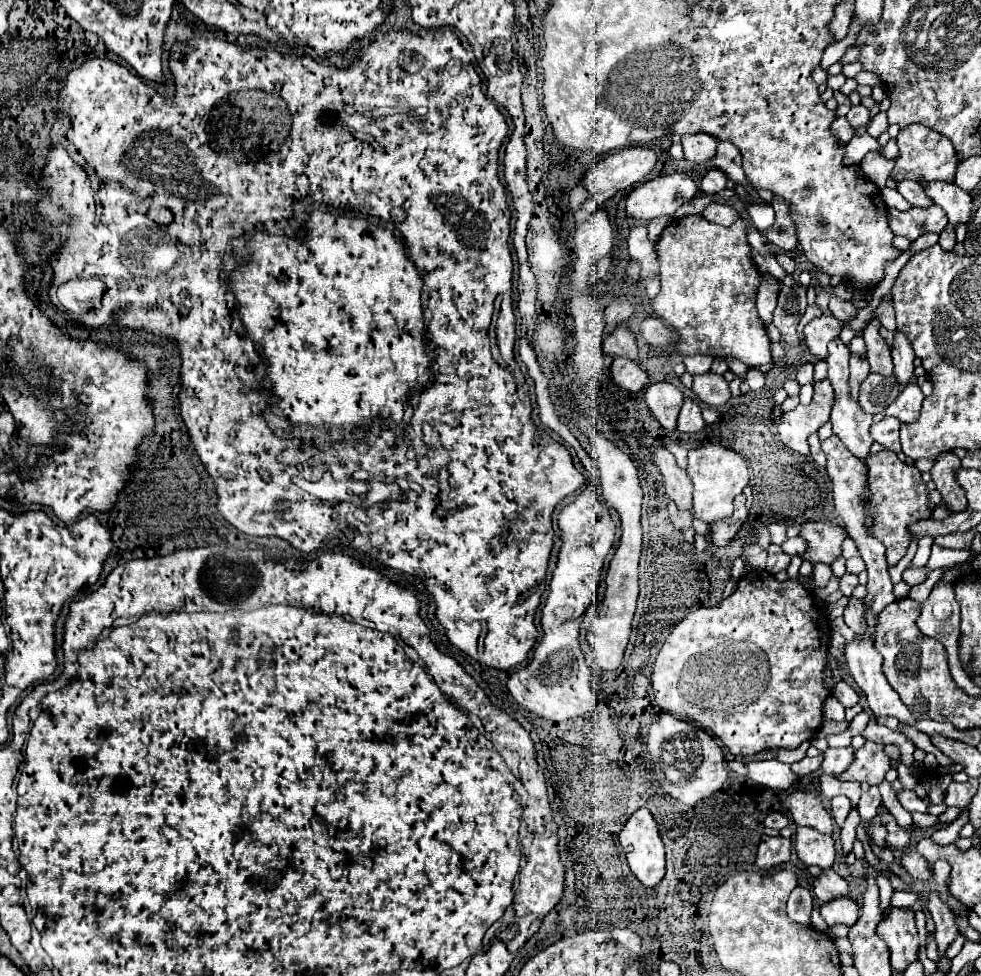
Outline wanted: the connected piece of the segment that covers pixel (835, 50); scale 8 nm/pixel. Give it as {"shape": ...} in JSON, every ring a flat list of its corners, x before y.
{"shape":[[851,20,849,34,843,40,833,42,825,49,821,60,821,67,826,73,828,68,838,62,845,52,855,44,859,32,861,32,861,22,859,20]]}

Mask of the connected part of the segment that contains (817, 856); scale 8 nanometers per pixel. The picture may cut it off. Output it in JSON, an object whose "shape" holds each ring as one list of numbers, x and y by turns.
{"shape":[[797,828,795,832,795,850,803,864,819,866,823,870,833,866,835,860,835,842,831,836,821,834,813,828]]}

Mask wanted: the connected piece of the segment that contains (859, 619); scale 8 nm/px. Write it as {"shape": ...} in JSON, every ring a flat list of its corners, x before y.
{"shape":[[851,596,851,598,849,598,849,604,847,604,845,612,843,612,843,618,845,618,845,624,847,624,851,630,855,630,857,634,865,630,865,618,863,618,863,614,865,614,863,602,859,602,857,598]]}

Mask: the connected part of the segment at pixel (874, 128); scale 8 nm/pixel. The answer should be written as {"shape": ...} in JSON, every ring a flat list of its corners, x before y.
{"shape":[[879,112,879,114,871,120,871,126,869,126,867,132,871,132,873,138,879,138,887,128,889,128,889,124,887,124,887,116,885,116,885,112]]}

